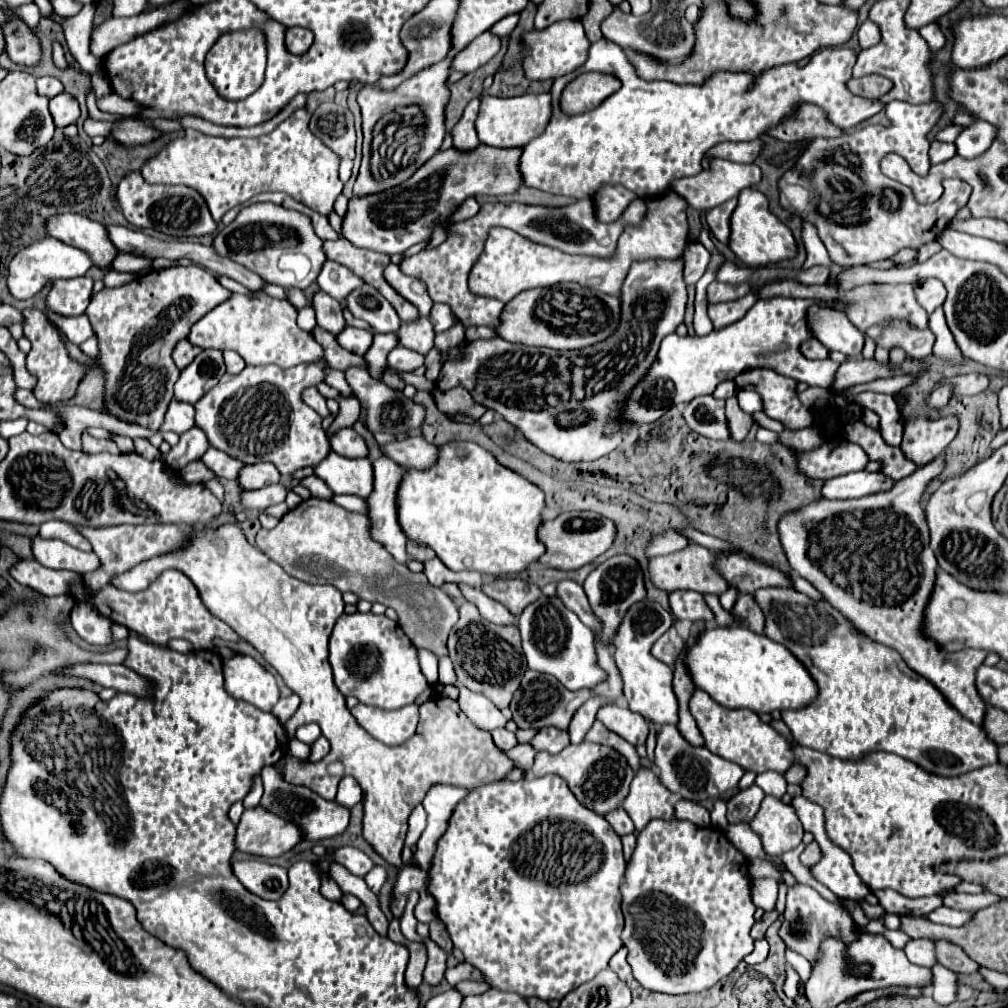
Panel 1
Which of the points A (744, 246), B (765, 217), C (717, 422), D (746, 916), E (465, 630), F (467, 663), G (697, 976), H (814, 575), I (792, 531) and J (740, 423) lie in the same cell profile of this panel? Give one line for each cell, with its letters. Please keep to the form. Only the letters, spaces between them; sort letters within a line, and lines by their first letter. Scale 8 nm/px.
A B
C
D G
E F
H I
J

